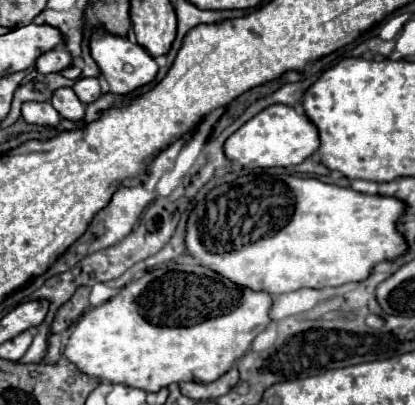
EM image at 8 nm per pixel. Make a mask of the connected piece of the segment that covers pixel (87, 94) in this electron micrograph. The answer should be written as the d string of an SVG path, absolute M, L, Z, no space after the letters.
M92 77L78 79L72 89L74 89L74 93L78 95L78 99L80 99L82 103L86 103L86 105L92 103L92 101L96 101L96 99L102 95L102 89L100 89L98 79L92 79Z

